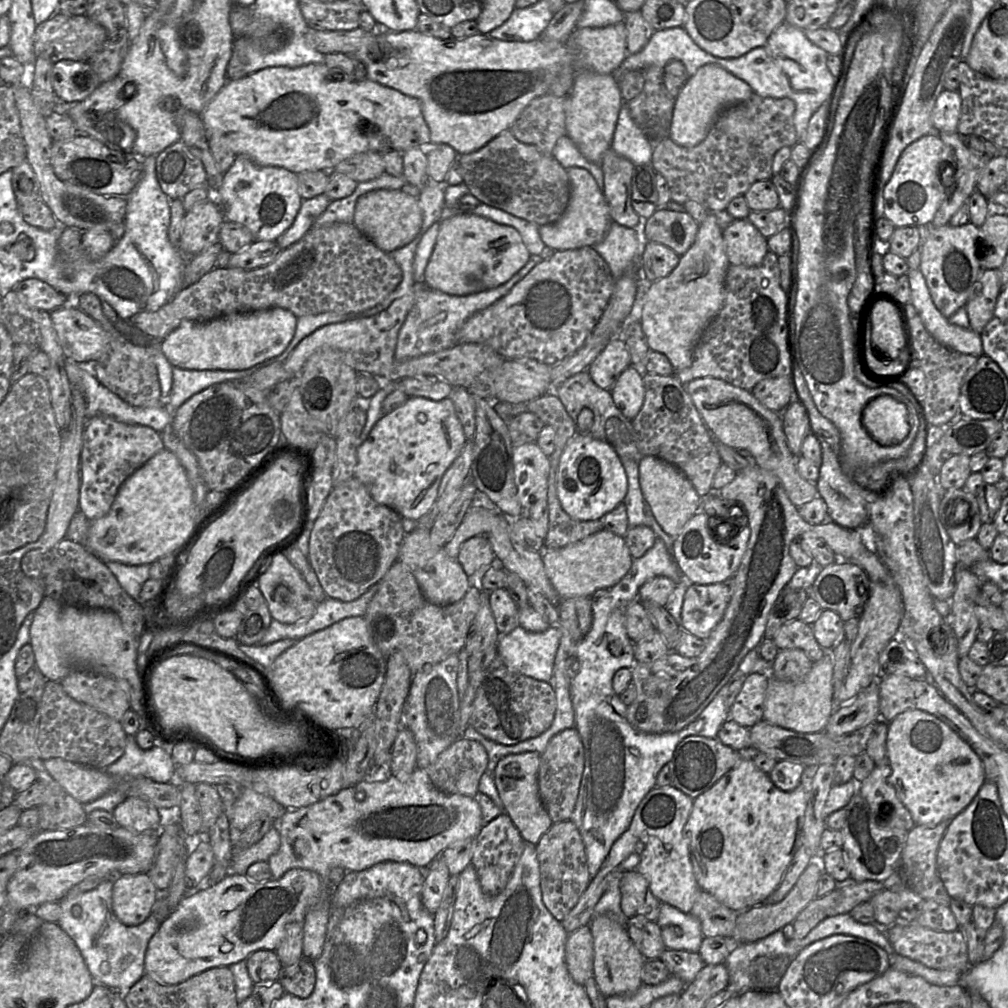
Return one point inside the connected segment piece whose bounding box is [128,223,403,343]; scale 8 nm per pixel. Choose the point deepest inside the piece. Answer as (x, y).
(334, 268)

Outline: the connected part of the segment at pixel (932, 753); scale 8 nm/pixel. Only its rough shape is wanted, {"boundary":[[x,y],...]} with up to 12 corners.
{"boundary":[[943,721],[888,723],[889,782],[915,826],[952,820],[986,780]]}

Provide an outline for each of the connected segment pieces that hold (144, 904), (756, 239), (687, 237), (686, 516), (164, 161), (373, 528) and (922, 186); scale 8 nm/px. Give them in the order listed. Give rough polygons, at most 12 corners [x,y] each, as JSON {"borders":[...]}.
{"borders":[[[147,873],[113,882],[113,912],[139,925],[159,893]],[[748,219],[722,235],[731,265],[757,266],[767,238]],[[659,208],[643,219],[643,241],[682,256],[699,224],[687,212]],[[653,456],[639,463],[651,511],[675,538],[702,498],[674,465]],[[181,141],[155,156],[170,200],[207,184],[202,161]],[[353,477],[329,493],[307,559],[351,602],[398,560],[401,516]],[[939,133],[904,149],[883,190],[884,217],[922,241],[950,187]]]}

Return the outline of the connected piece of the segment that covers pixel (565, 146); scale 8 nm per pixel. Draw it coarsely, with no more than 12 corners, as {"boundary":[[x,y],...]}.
{"boundary":[[567,135],[557,140],[552,156],[565,169],[587,170],[602,191],[600,165],[588,161]]}

